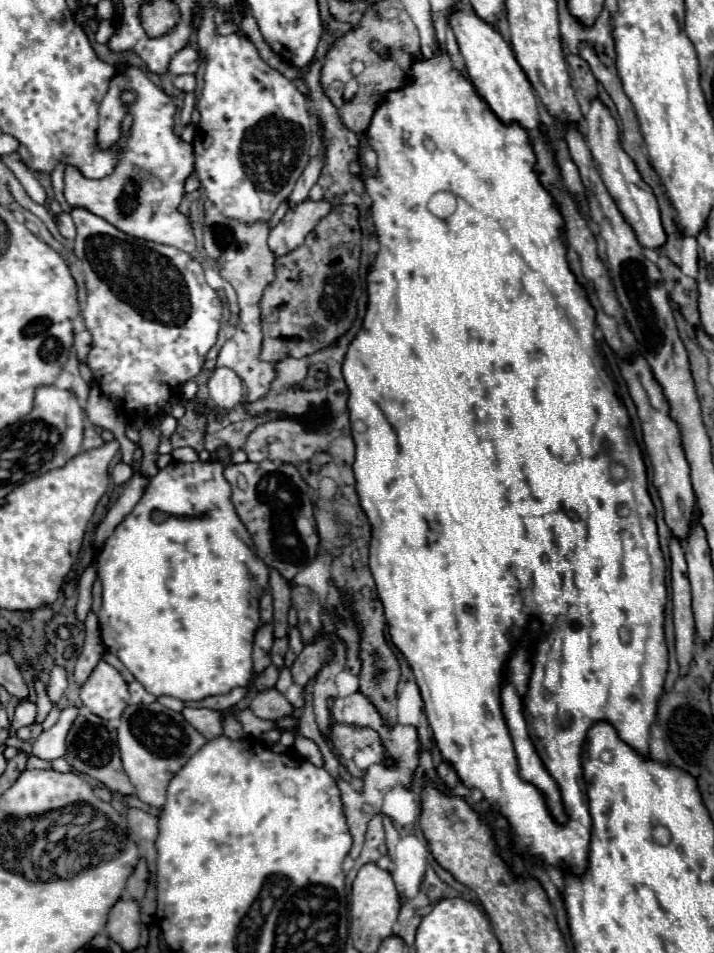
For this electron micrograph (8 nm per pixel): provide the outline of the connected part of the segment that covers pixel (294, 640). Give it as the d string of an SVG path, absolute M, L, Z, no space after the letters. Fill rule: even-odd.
M295 627L295 629L289 631L289 651L287 651L287 655L285 655L285 667L287 667L287 669L293 665L293 661L297 659L297 655L299 655L301 651L303 651L303 641L301 641L299 629Z

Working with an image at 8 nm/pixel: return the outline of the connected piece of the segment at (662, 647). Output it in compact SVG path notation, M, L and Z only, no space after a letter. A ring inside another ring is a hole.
M437 49L437 51L433 51L433 57L429 57L429 59L427 59L427 57L421 57L421 61L417 61L417 65L413 65L413 77L409 77L409 85L405 85L405 89L395 89L395 91L389 91L389 93L381 99L381 105L377 105L377 109L375 109L375 113L373 113L373 121L369 123L369 129L365 129L365 137L363 137L363 139L361 139L361 143L359 143L359 147L361 147L361 149L365 149L365 145L369 145L371 149L375 149L375 151L377 151L377 175L369 177L369 175L365 173L365 163L363 163L363 161L361 161L361 157L359 157L359 179L363 181L365 191L367 191L367 195L371 197L371 219L373 219L373 223L375 223L375 235L377 235L377 241L379 241L379 247L381 247L381 249L379 249L379 253L375 255L375 261L373 261L373 265L369 267L369 273L367 273L367 295L369 295L367 313L365 313L365 317L363 317L363 327L361 327L361 331L355 335L355 339L351 341L351 345L349 345L347 353L345 353L345 361L343 361L343 377L345 377L345 383L347 383L347 387L349 387L351 433L353 433L353 441L355 441L355 465L353 465L353 469L355 469L355 479L357 479L357 495L359 495L361 509L365 511L365 515L367 515L367 519L369 519L369 523L371 523L369 567L371 567L373 579L375 579L375 583L377 583L377 595L379 595L379 599L381 599L381 603L383 603L383 611L385 611L385 617L387 617L387 625L389 625L391 639L393 639L395 647L403 653L403 657L407 659L407 663L411 665L411 669L413 669L413 673L415 673L415 679L417 679L417 685L419 685L421 697L423 697L423 701L425 701L425 713L427 713L429 725L431 725L431 729L433 729L435 743L437 743L437 747L441 749L443 759L445 759L447 763L451 763L451 767L457 771L459 779L461 779L467 787L473 787L473 789L483 791L483 795L485 795L485 799L487 799L489 803L499 803L501 813L507 817L507 821L509 821L509 825L511 825L511 831L513 831L513 841L515 841L515 849L525 851L525 853L529 853L529 855L535 855L535 857L539 857L541 861L553 863L555 867L559 867L559 869L563 869L563 871L583 873L583 871L585 871L585 865L587 865L587 851L589 851L589 837L591 837L589 799L587 799L585 781L583 781L583 769L581 769L581 749L583 749L585 733L589 731L589 727L591 727L593 723L597 723L597 721L609 721L609 723L617 729L619 737L621 737L625 743L629 743L629 745L631 745L635 751L639 751L641 755L649 755L649 731L651 731L651 725L653 725L653 721L655 721L657 701L659 701L659 697L661 697L661 693L663 693L663 681L665 681L665 673L667 673L667 645L665 645L665 635L663 635L663 621L665 621L663 611L665 611L665 603L667 603L667 587L665 587L665 569L667 569L667 567L665 567L665 561L663 561L663 553L661 553L661 549L659 549L659 537L657 537L657 525L655 525L655 507L653 507L651 497L649 497L649 491L647 491L647 469L645 469L645 463L643 463L643 455L641 455L641 449L639 449L639 445L637 445L637 441L635 441L635 437L633 437L633 431L631 431L631 427L629 427L629 415L625 415L625 405L623 405L619 397L615 395L615 391L613 391L613 381L609 379L609 375L605 373L605 369L603 369L603 379L601 379L601 371L599 371L599 369L603 367L603 363L601 363L601 357L599 357L599 353L597 353L597 349L595 349L595 337L593 337L593 333L595 333L595 309L593 309L593 305L591 305L591 301L589 301L587 289L585 289L585 287L577 281L575 273L569 269L569 263L567 263L567 247L565 247L565 221L563 221L563 215L561 215L561 211L559 211L559 207L557 207L555 199L553 199L553 197L551 197L551 193L549 193L549 191L541 185L539 175L537 175L537 171L535 171L537 155L535 155L535 151L533 151L529 131L527 131L525 127L521 127L517 121L513 121L513 123L509 123L509 125L505 125L503 121L499 121L499 119L497 119L497 115L495 115L495 113L491 111L491 107L487 105L487 101L485 101L485 99L477 93L477 89L475 89L475 85L471 83L471 79L463 77L463 73L461 73L461 71L457 71L457 69L453 67L453 61L451 61L449 51L447 51L447 49ZM439 191L453 193L453 195L455 195L455 199L457 199L457 211L455 211L453 215L449 215L447 219L437 219L437 217L435 217L435 215L431 215L431 213L429 213L429 209L427 209L429 199L431 199L435 193L439 193ZM611 463L619 463L619 465L623 465L623 467L627 469L627 475L625 475L625 479L623 479L623 481L619 481L619 483L613 483L613 481L611 481L611 473L609 473ZM619 505L629 507L629 515L627 515L627 517L617 515L617 507L619 507ZM445 555L447 555L447 565L449 565L449 579L447 579L447 583L445 583ZM533 615L537 615L537 619L541 621L541 625L543 625L543 633L541 633L541 637L533 643L533 653L535 653L535 655L533 655L533 673L531 673L531 681L529 681L529 693L527 693L527 699L525 699L525 721L527 721L527 727L529 727L529 735L531 735L531 739L533 739L533 743L535 743L535 747L537 747L537 751L539 751L539 755L541 755L541 759L543 759L543 763L545 763L547 771L551 773L551 777L553 777L553 779L557 781L557 785L559 785L559 791L561 791L561 797L563 797L563 803L565 803L565 811L567 811L567 815L569 815L569 821L567 821L567 823L563 823L563 825L555 823L555 819L551 817L551 813L549 813L549 809L547 809L547 805L545 805L545 799L543 799L541 791L539 791L535 785L531 785L531 783L527 783L527 781L523 781L523 779L519 777L519 767L517 767L517 757L515 757L513 741L511 741L511 737L509 737L509 731L507 731L507 725L505 725L505 719L503 719L503 711L501 711L501 697L499 697L499 691L501 691L501 675L503 675L503 665L505 665L505 661L507 661L509 653L517 647L517 641L521 639L523 627L529 623L529 617L533 617ZM621 629L625 629L625 631L627 631L627 635L629 635L629 641L627 641L627 643L623 643L623 641L621 641L621 635L619 635L619 631L621 631Z

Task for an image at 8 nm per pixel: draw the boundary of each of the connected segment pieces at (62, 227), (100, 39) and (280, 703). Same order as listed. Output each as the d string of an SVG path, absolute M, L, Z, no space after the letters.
M65 211L57 213L57 215L55 215L55 223L57 223L59 233L61 233L65 239L73 239L73 237L75 237L75 225L73 225L69 213L65 213Z
M101 21L99 23L99 29L97 29L97 33L95 33L95 39L97 39L97 43L107 43L109 39L111 39L111 35L113 35L113 23L111 21Z
M269 687L267 691L259 691L253 695L251 711L261 719L279 721L293 713L293 705L275 687Z

